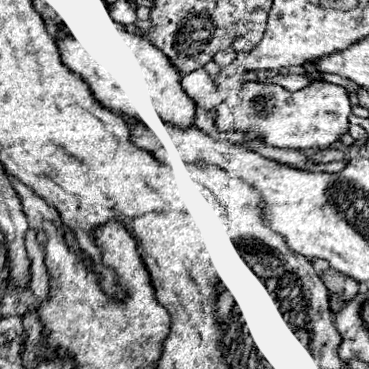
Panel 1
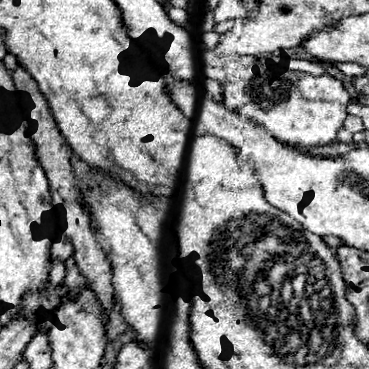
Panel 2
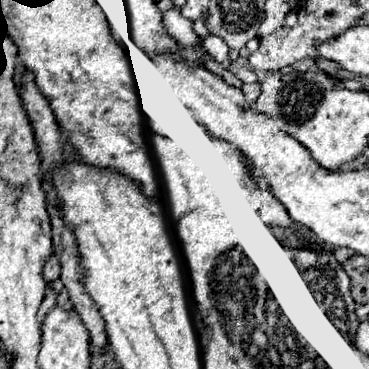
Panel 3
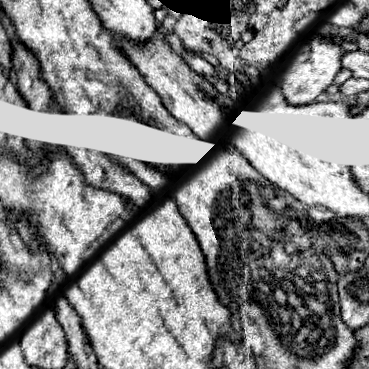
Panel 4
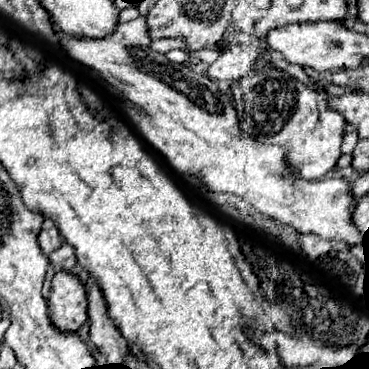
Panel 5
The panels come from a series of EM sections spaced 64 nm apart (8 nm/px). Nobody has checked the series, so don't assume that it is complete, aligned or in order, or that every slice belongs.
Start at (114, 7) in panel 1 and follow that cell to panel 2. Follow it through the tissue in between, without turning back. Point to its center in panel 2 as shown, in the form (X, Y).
(178, 15)

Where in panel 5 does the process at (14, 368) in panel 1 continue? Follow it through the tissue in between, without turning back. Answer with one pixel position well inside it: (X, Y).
(67, 301)

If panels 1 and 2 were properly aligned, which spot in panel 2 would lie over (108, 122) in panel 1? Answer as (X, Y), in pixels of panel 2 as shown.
(166, 101)

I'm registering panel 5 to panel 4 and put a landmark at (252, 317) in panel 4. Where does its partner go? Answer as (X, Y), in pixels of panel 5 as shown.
(277, 314)

